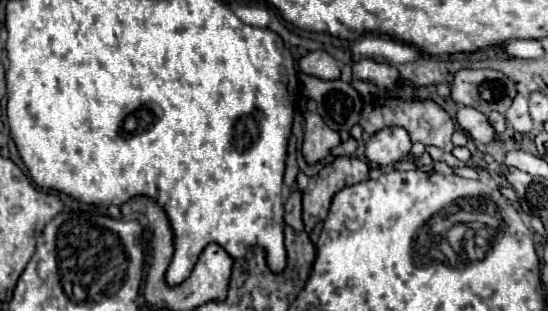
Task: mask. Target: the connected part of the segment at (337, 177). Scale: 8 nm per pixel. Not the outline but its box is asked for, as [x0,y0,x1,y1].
[303,157,369,227]

